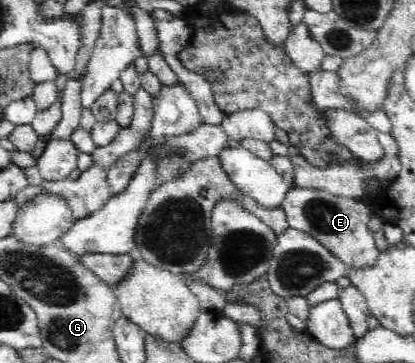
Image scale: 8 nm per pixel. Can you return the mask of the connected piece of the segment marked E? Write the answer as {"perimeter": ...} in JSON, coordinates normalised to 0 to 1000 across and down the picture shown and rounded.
{"perimeter":[[[708,515],[694,526],[677,570],[694,592],[699,628],[735,639],[776,669],[829,733],[839,738],[901,738],[911,722],[916,689],[899,661],[887,612],[901,590],[867,545],[805,540],[790,529]]]}

